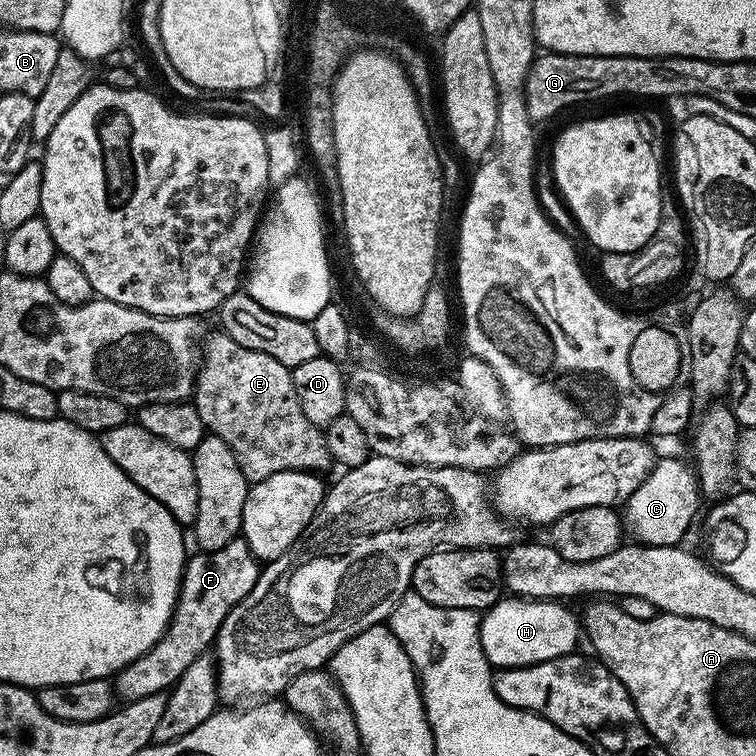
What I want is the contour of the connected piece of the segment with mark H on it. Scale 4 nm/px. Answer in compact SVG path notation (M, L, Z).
M501 598L483 613L480 621L480 641L488 663L493 669L521 668L538 662L553 660L559 656L570 656L577 651L576 643L582 640L582 624L563 603L555 600L531 598Z

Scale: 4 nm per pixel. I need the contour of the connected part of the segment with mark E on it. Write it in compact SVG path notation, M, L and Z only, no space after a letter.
M216 330L210 336L202 344L202 363L196 374L194 403L205 429L211 435L222 438L226 446L230 446L244 477L249 482L255 482L286 470L324 474L327 468L331 469L333 463L326 450L323 431L314 427L306 419L306 414L302 414L302 406L298 406L298 398L294 395L292 369L282 366L282 362L275 358L270 358L270 354L238 346L238 342L225 336L223 331Z

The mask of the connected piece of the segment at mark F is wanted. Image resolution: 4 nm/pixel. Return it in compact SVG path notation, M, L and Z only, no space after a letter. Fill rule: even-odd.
M243 538L226 542L222 550L197 551L195 555L189 555L184 565L184 577L180 580L180 595L176 597L176 608L172 611L172 621L168 623L168 629L164 631L162 638L154 647L146 654L142 654L142 658L138 658L130 666L123 668L115 677L114 687L125 701L146 698L150 694L158 694L171 689L176 680L182 678L186 666L190 666L194 663L194 658L205 655L215 645L216 635L226 614L234 610L234 606L238 606L238 602L242 602L242 598L250 594L250 590L254 590L254 582L258 582L262 571L261 561L252 555L250 546Z

